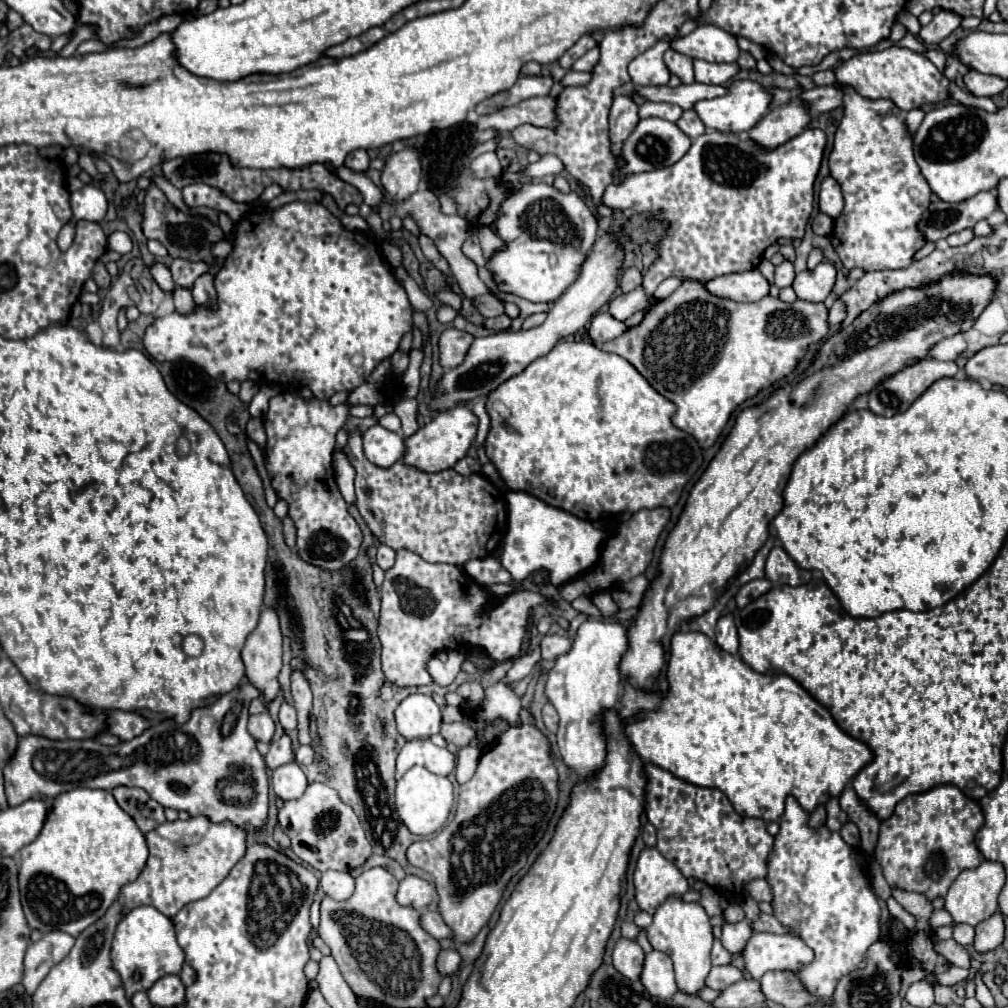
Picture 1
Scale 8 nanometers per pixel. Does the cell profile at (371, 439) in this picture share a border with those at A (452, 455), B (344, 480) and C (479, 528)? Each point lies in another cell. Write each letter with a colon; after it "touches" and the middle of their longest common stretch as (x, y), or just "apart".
A: touches (404, 448)
B: apart
C: touches (369, 459)

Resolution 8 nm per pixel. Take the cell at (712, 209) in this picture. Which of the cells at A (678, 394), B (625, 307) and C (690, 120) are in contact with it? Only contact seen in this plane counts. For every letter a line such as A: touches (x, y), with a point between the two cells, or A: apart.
A: touches (694, 280)
B: touches (644, 291)
C: touches (700, 135)

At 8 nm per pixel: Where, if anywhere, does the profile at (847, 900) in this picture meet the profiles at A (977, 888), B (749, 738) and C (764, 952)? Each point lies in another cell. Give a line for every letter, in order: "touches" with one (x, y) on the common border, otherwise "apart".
A: apart
B: touches (797, 803)
C: touches (809, 947)

